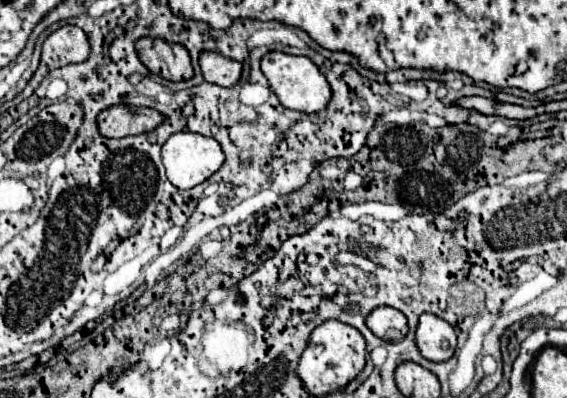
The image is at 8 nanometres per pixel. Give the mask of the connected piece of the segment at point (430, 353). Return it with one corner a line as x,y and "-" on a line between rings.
422,314
416,330
416,346
426,360
450,360
456,350
456,332
446,320
434,314

